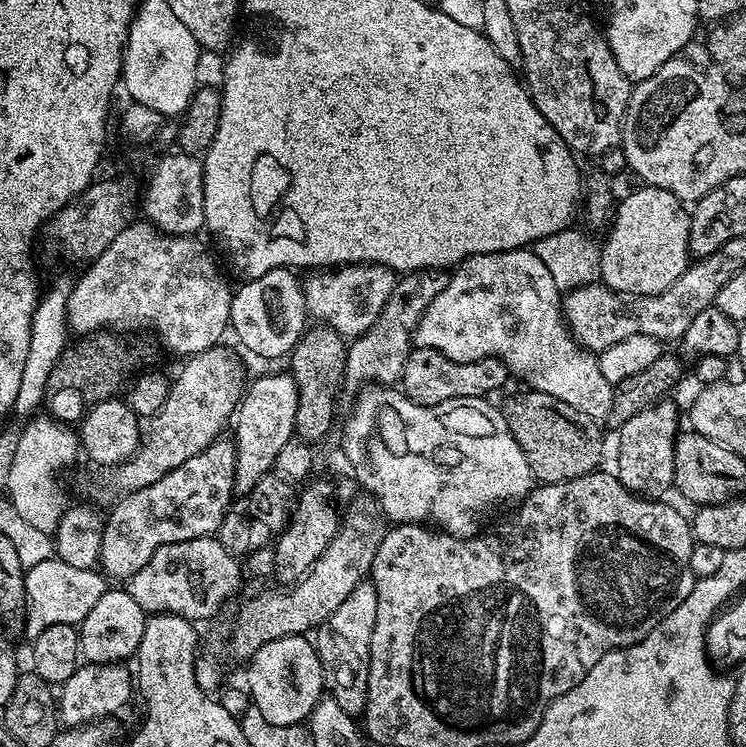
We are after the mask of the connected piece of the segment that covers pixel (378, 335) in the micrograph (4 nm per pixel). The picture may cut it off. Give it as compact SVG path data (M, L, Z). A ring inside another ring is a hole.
M429 270L426 272L405 272L399 277L394 286L394 294L386 302L382 314L358 337L355 337L347 345L345 358L345 370L343 379L343 391L355 393L368 385L392 386L399 381L404 372L406 358L414 347L416 327L426 312L426 306L442 294L446 286L449 273L444 270ZM356 388L356 389L355 389Z

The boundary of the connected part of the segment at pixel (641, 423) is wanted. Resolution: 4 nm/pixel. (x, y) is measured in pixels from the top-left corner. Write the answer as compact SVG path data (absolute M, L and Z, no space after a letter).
M665 398L619 425L614 474L624 486L645 499L661 499L674 486L674 446L682 418L671 399Z

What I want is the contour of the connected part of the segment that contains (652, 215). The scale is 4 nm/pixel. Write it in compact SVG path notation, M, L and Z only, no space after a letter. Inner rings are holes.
M636 186L624 201L614 208L614 219L607 229L608 237L599 245L599 279L607 288L631 296L662 294L688 268L690 222L692 217L685 201L670 190Z

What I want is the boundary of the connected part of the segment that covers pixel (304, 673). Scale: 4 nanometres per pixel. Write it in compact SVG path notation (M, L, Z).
M289 638L266 642L262 650L254 657L256 664L256 692L254 690L254 707L264 713L267 720L272 720L274 726L303 725L314 706L325 695L326 687L324 673L321 670L320 659L314 654L314 644L308 638Z

